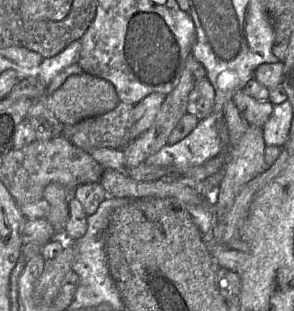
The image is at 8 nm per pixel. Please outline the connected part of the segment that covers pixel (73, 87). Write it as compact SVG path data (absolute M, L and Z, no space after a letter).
M82 72L72 74L45 99L46 107L64 126L73 126L83 119L110 112L119 104L115 87L107 80Z

